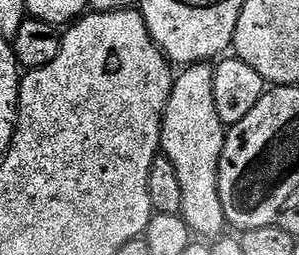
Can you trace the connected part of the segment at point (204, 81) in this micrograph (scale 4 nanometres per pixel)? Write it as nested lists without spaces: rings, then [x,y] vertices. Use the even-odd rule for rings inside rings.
[[[202,62],[199,64],[191,64],[180,69],[179,75],[173,81],[173,89],[171,90],[171,98],[167,100],[167,110],[165,111],[165,117],[161,123],[161,152],[167,158],[171,158],[171,166],[175,166],[175,172],[179,174],[179,186],[183,186],[183,215],[185,221],[189,223],[190,233],[199,235],[201,238],[209,238],[205,236],[213,236],[217,238],[222,235],[221,232],[224,228],[227,228],[227,221],[225,218],[225,211],[223,210],[223,202],[219,198],[219,162],[221,161],[221,155],[223,154],[223,146],[225,145],[225,134],[227,126],[219,118],[219,114],[215,110],[215,94],[213,93],[213,69],[214,65],[209,62]]]

